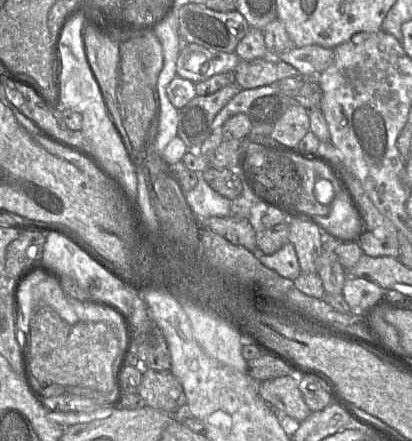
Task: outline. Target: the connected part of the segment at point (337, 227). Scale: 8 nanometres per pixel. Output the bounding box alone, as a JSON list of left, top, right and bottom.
[312,194,364,241]

